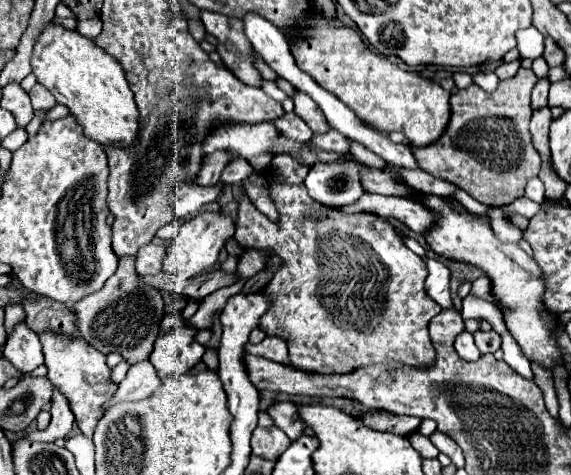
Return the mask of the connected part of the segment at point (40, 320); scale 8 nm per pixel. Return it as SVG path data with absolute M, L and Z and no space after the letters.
M38 297L36 301L26 301L26 325L40 333L44 329L72 333L76 337L76 325L72 321L72 311L64 303L52 301L48 297Z

